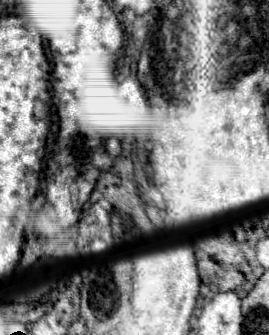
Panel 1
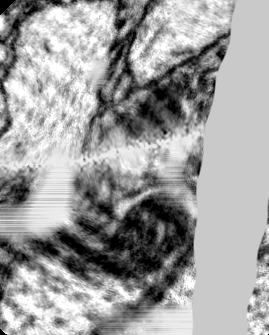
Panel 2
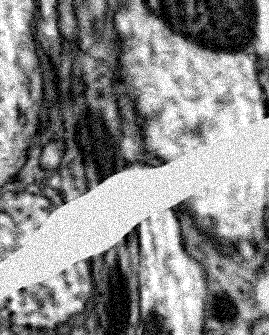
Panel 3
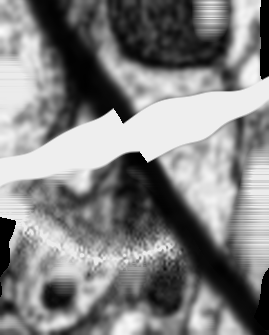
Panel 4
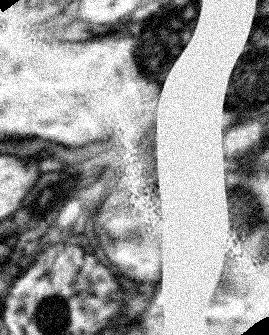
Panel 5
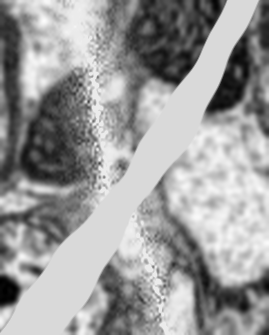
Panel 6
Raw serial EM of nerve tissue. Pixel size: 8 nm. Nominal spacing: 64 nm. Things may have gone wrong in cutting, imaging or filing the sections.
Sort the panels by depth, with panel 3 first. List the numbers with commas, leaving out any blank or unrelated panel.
3, 4, 1, 5, 2, 6

